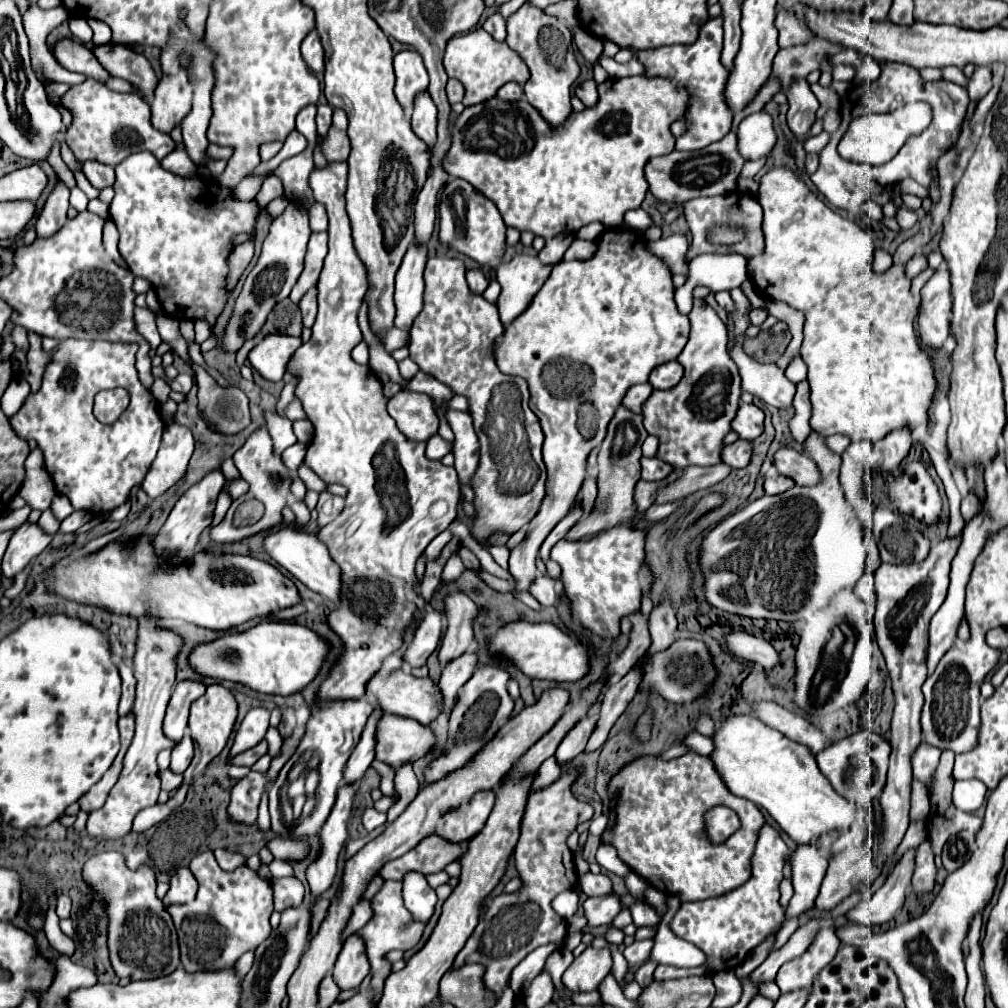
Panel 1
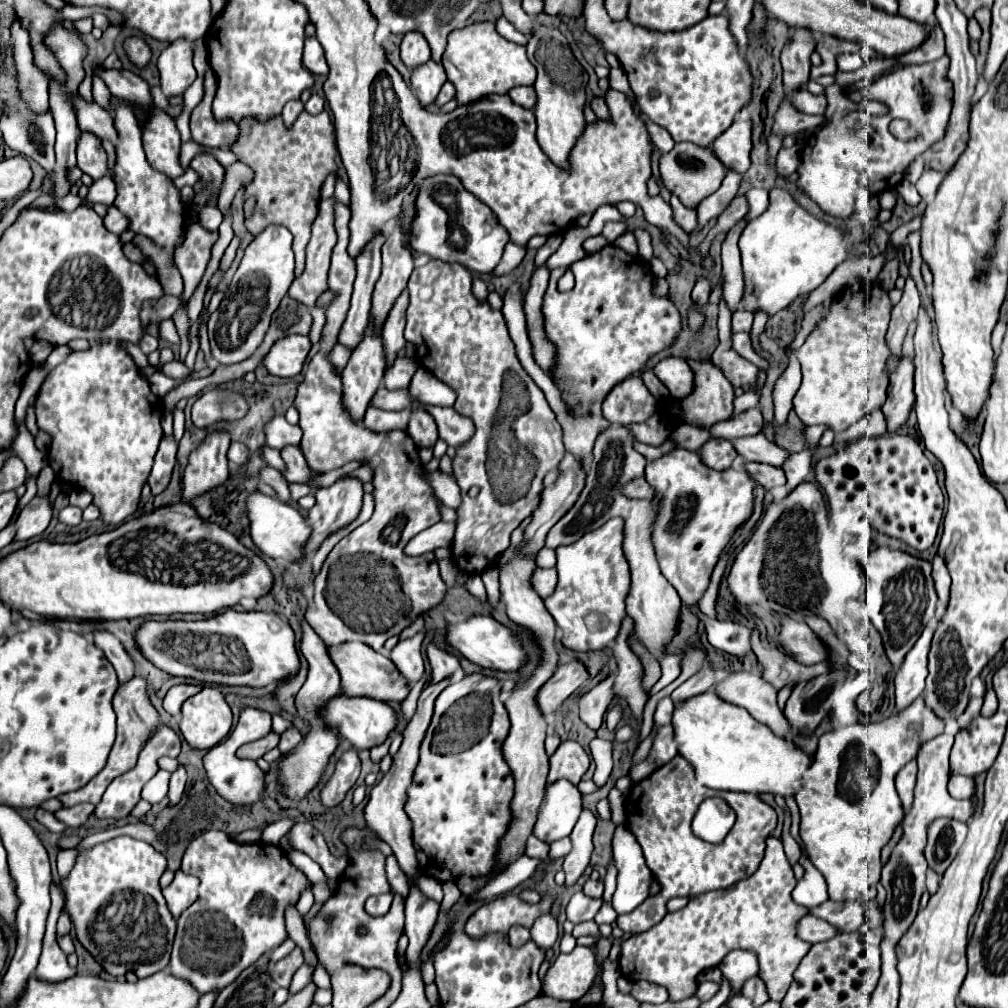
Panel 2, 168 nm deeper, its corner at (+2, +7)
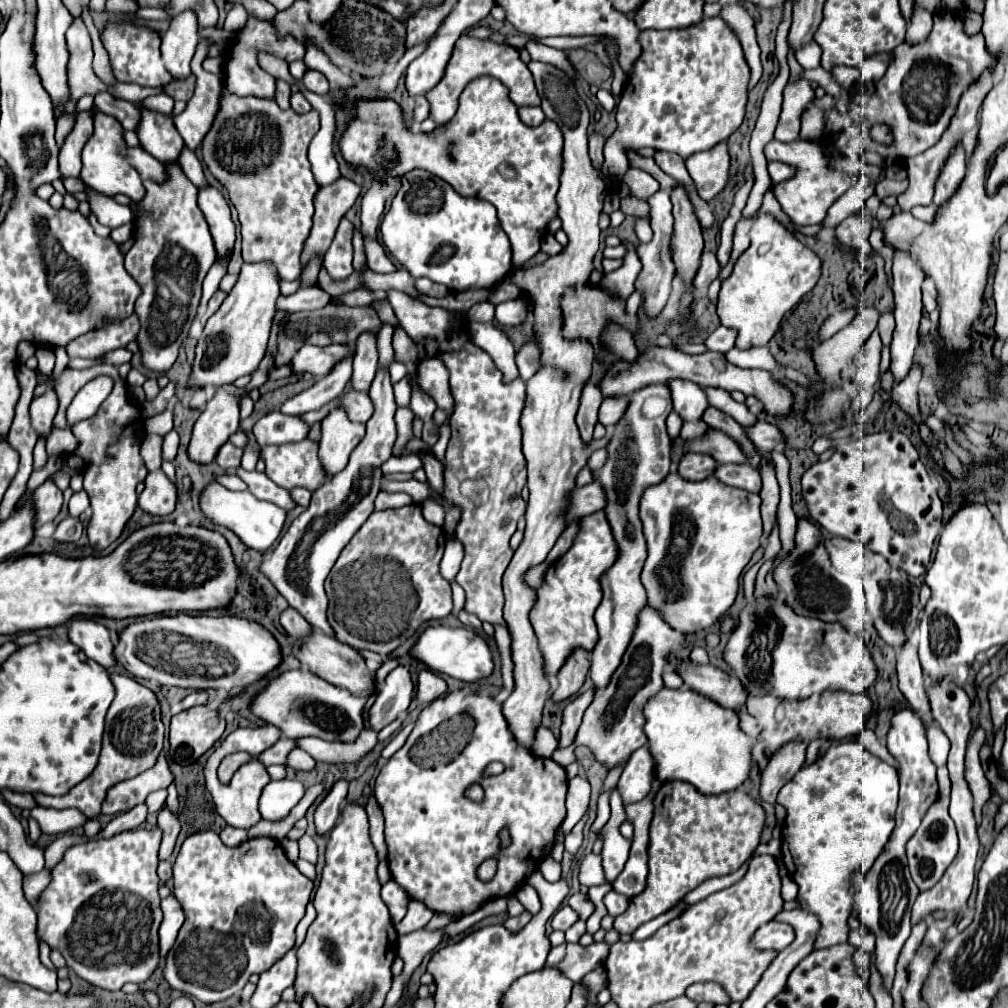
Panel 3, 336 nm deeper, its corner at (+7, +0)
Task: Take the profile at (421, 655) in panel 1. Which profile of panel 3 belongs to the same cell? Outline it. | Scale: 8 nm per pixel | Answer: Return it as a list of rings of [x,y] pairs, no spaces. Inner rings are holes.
[[[398,665],[388,673],[382,691],[378,693],[374,705],[370,707],[368,721],[374,731],[380,731],[388,723],[392,723],[400,713],[404,713],[412,701],[414,683],[410,679],[410,671],[404,665]]]

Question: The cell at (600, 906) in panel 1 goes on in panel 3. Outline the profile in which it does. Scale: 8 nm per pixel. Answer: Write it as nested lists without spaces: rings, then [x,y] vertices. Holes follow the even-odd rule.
[[[564,905],[556,911],[556,915],[552,917],[552,927],[554,929],[560,929],[560,931],[566,931],[568,927],[572,927],[574,923],[578,921],[578,915],[576,911],[570,907],[570,905]]]

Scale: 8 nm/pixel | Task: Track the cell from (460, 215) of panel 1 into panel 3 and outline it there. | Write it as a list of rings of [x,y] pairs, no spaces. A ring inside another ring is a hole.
[[[414,169],[402,177],[402,187],[380,225],[382,243],[412,277],[428,277],[452,291],[472,285],[490,287],[512,269],[512,251],[500,229],[492,203],[458,195],[436,175]]]

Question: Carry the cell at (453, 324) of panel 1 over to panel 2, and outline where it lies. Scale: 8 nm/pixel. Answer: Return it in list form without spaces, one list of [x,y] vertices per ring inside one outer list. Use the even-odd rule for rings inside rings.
[[[431,260],[413,270],[407,286],[409,308],[405,340],[415,344],[419,364],[455,390],[455,412],[473,420],[475,424],[473,436],[457,448],[453,458],[453,478],[461,488],[461,506],[455,510],[457,530],[451,552],[461,572],[481,574],[499,562],[499,556],[511,546],[511,532],[523,522],[523,518],[533,514],[533,508],[539,504],[539,492],[543,490],[543,476],[561,464],[565,446],[561,442],[561,426],[555,420],[555,414],[551,412],[543,392],[537,388],[531,376],[523,372],[523,366],[515,356],[503,314],[491,310],[487,302],[479,302],[471,292],[471,284],[473,272],[459,264]],[[505,374],[511,378],[509,386],[505,382]]]

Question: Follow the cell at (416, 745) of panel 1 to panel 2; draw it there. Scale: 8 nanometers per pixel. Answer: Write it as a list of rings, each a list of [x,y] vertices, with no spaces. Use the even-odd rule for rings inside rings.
[[[339,694],[335,696],[335,700],[327,700],[325,708],[323,708],[323,720],[327,720],[327,724],[331,724],[331,728],[341,732],[341,738],[349,740],[357,750],[365,750],[365,748],[373,748],[377,744],[381,744],[387,734],[391,734],[397,728],[399,716],[397,712],[379,700],[371,700],[365,696],[345,696]]]

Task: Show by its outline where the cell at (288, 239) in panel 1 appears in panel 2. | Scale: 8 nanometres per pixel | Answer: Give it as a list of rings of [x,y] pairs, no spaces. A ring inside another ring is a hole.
[[[267,226],[247,248],[245,256],[233,276],[225,298],[209,316],[209,342],[213,358],[223,364],[237,364],[247,360],[263,342],[267,328],[271,324],[273,312],[279,308],[281,298],[287,294],[289,284],[293,282],[293,236],[283,226]]]

